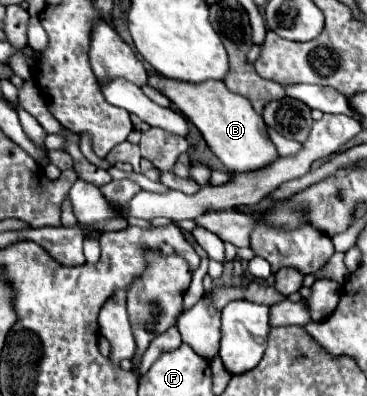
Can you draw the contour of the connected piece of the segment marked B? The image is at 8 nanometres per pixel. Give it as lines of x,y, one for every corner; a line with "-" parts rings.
155,74
149,76
149,86
165,94
177,110
199,128
211,152
227,166
229,172
249,172
277,160
277,150
267,136
263,118
251,108
251,102
227,90
223,82
207,80
207,84
179,84
179,80
167,80
165,76

